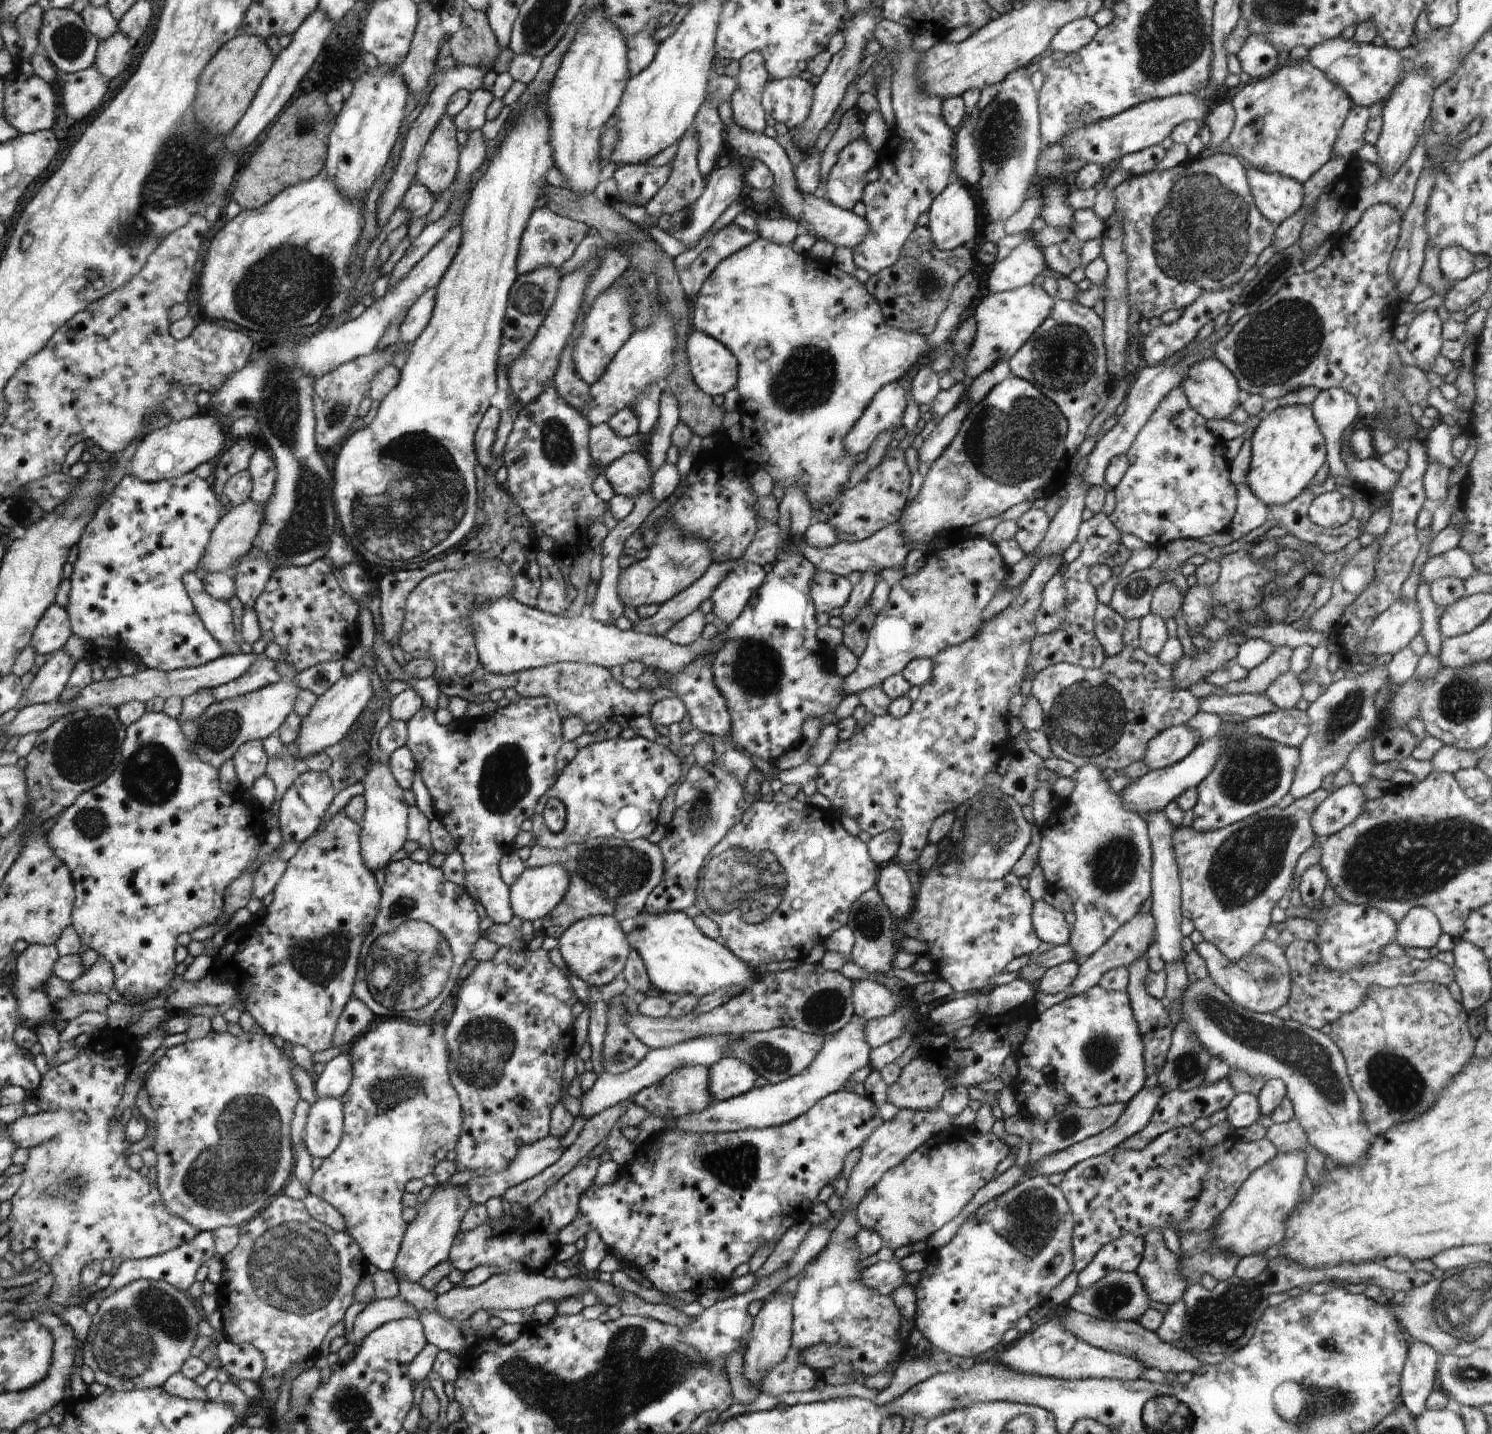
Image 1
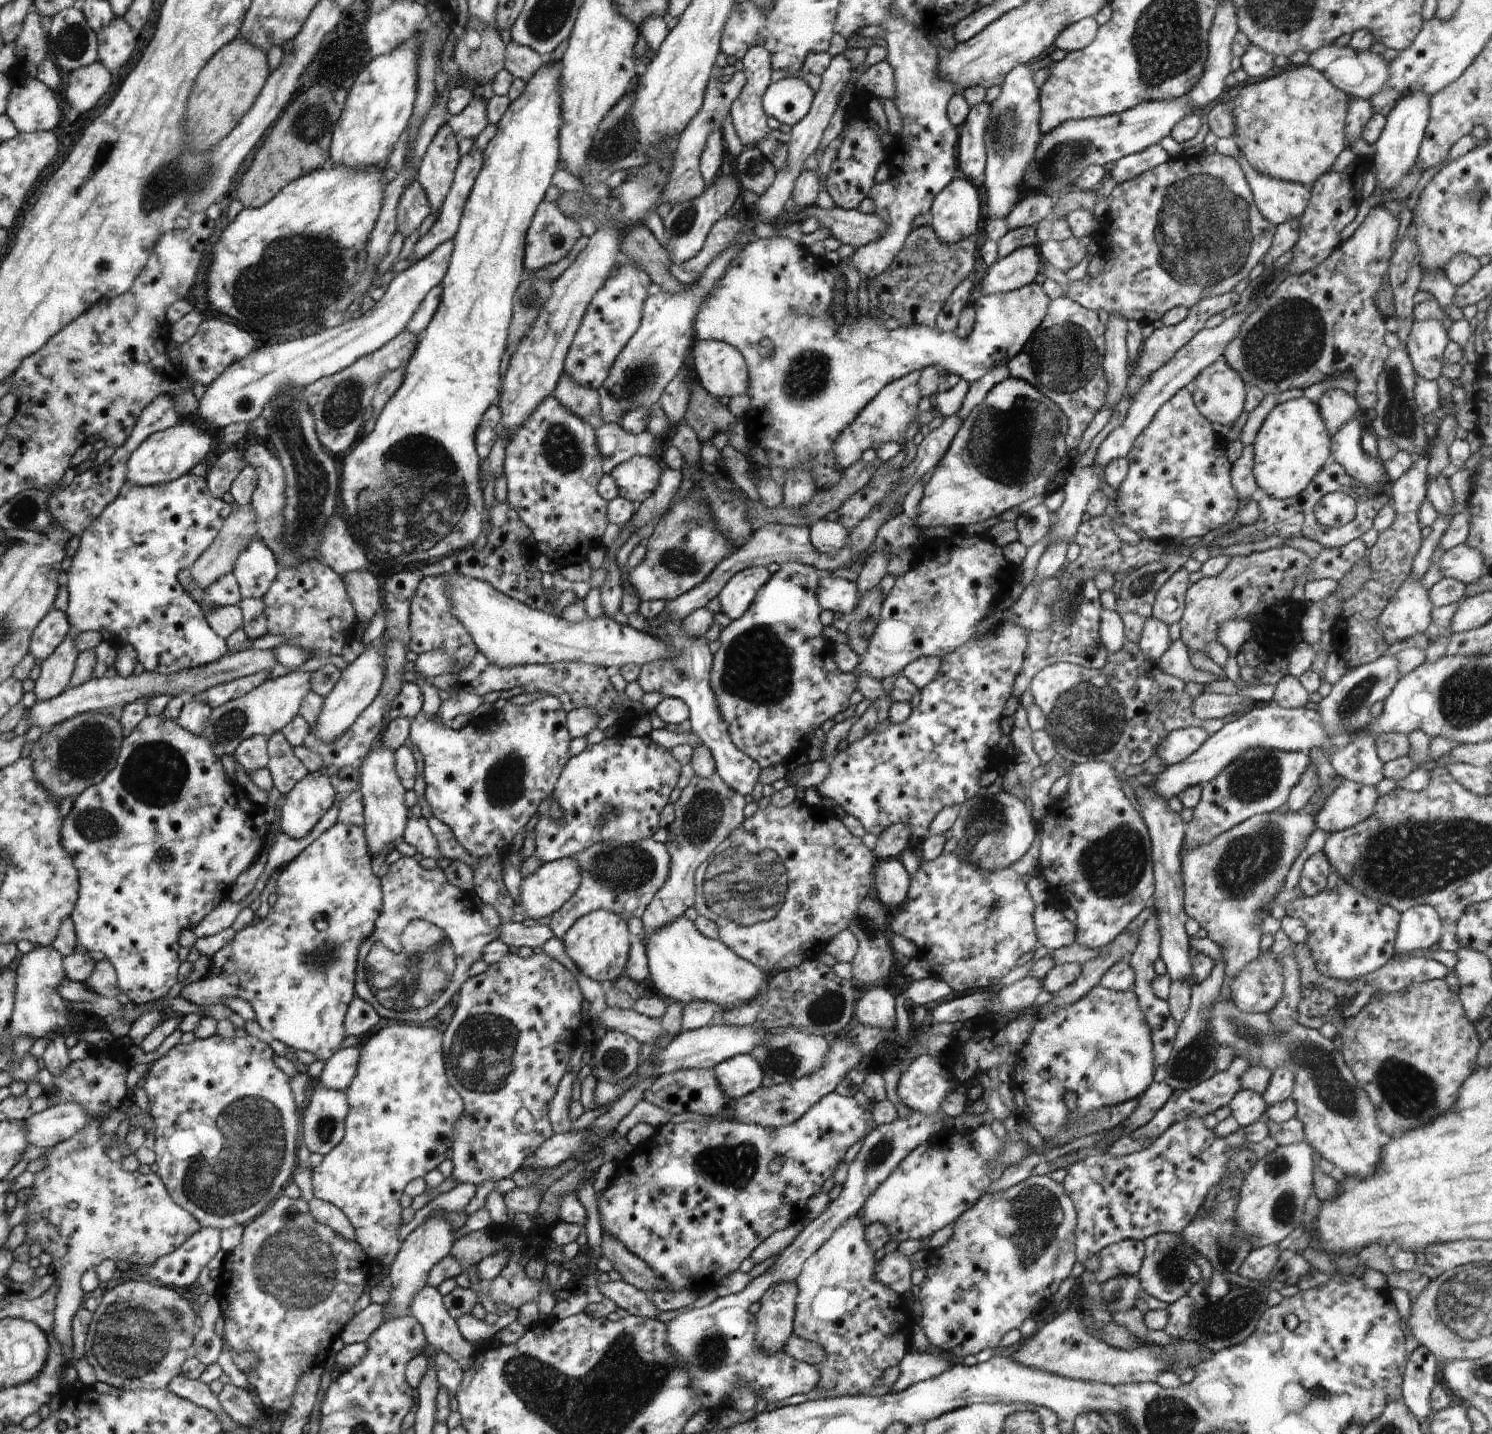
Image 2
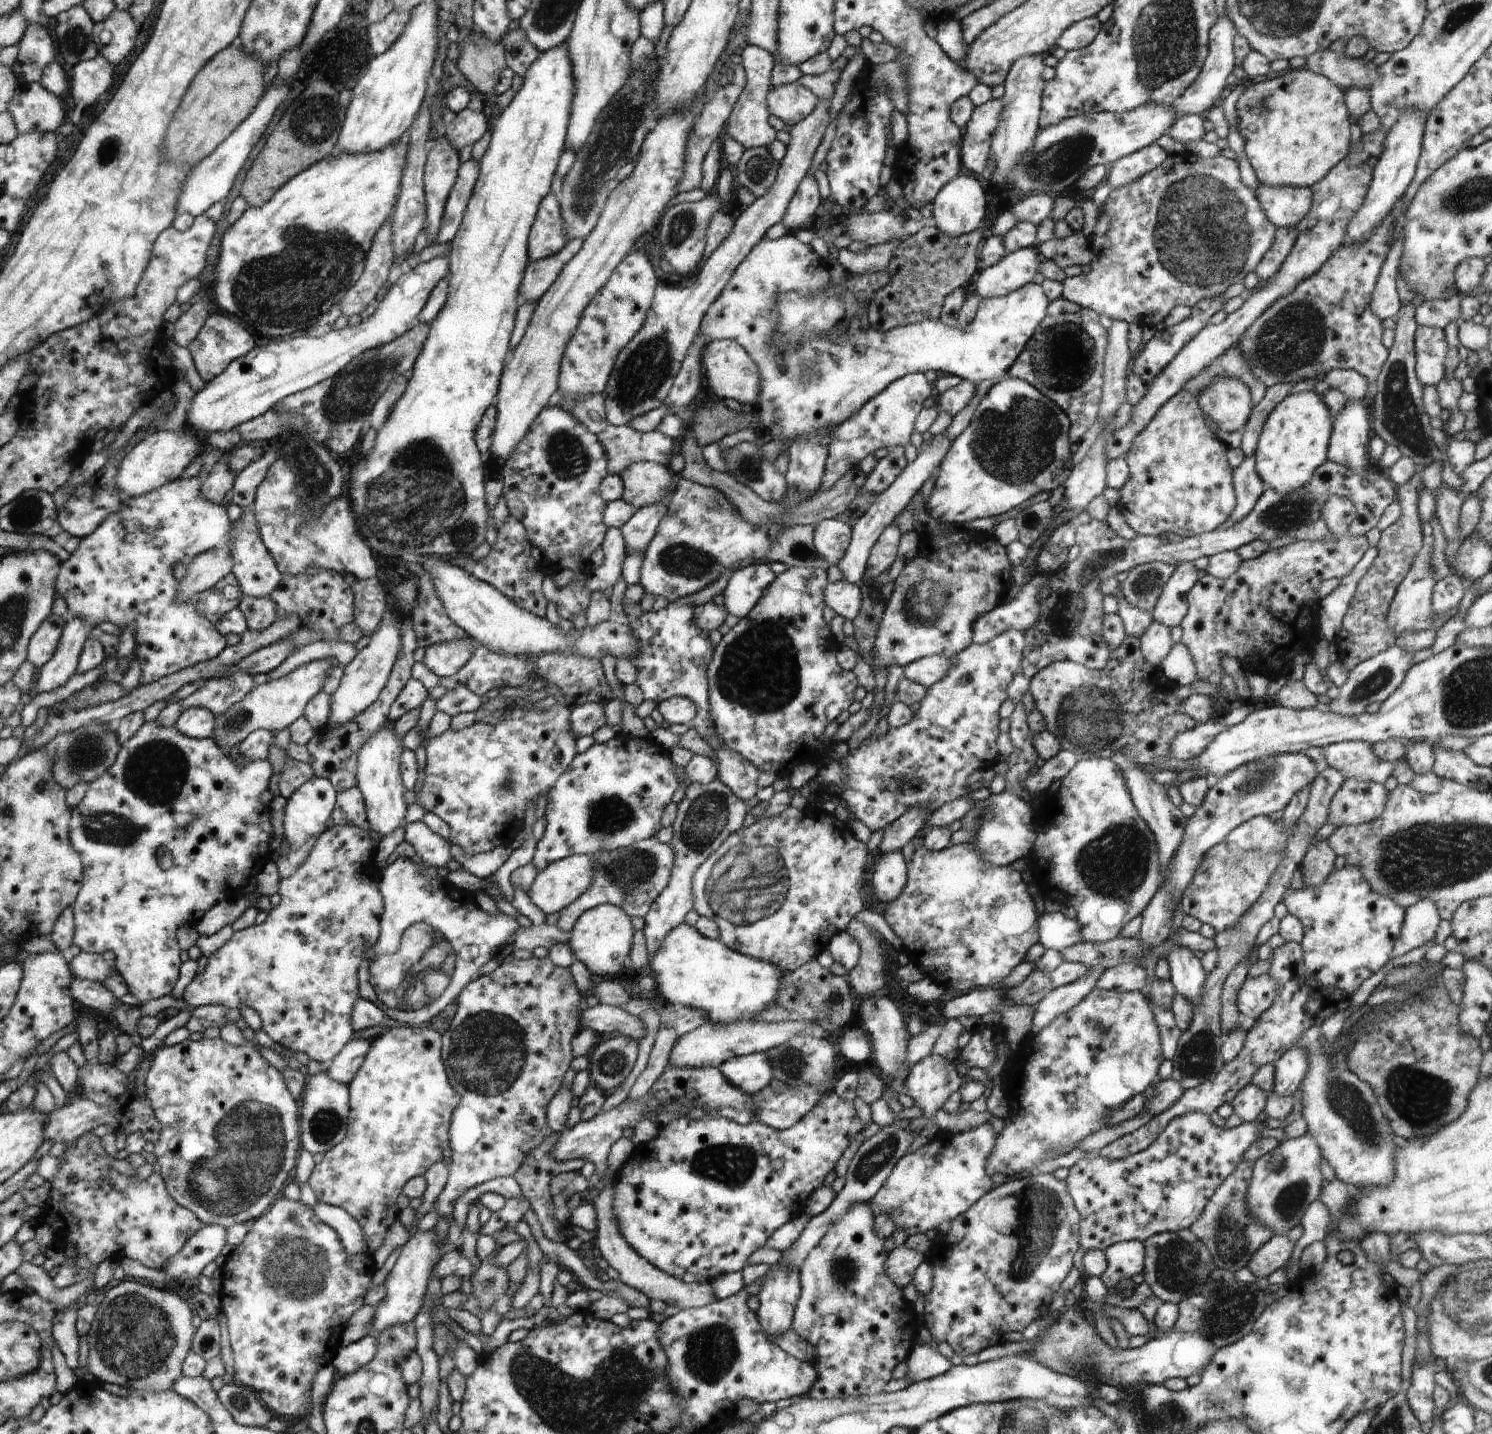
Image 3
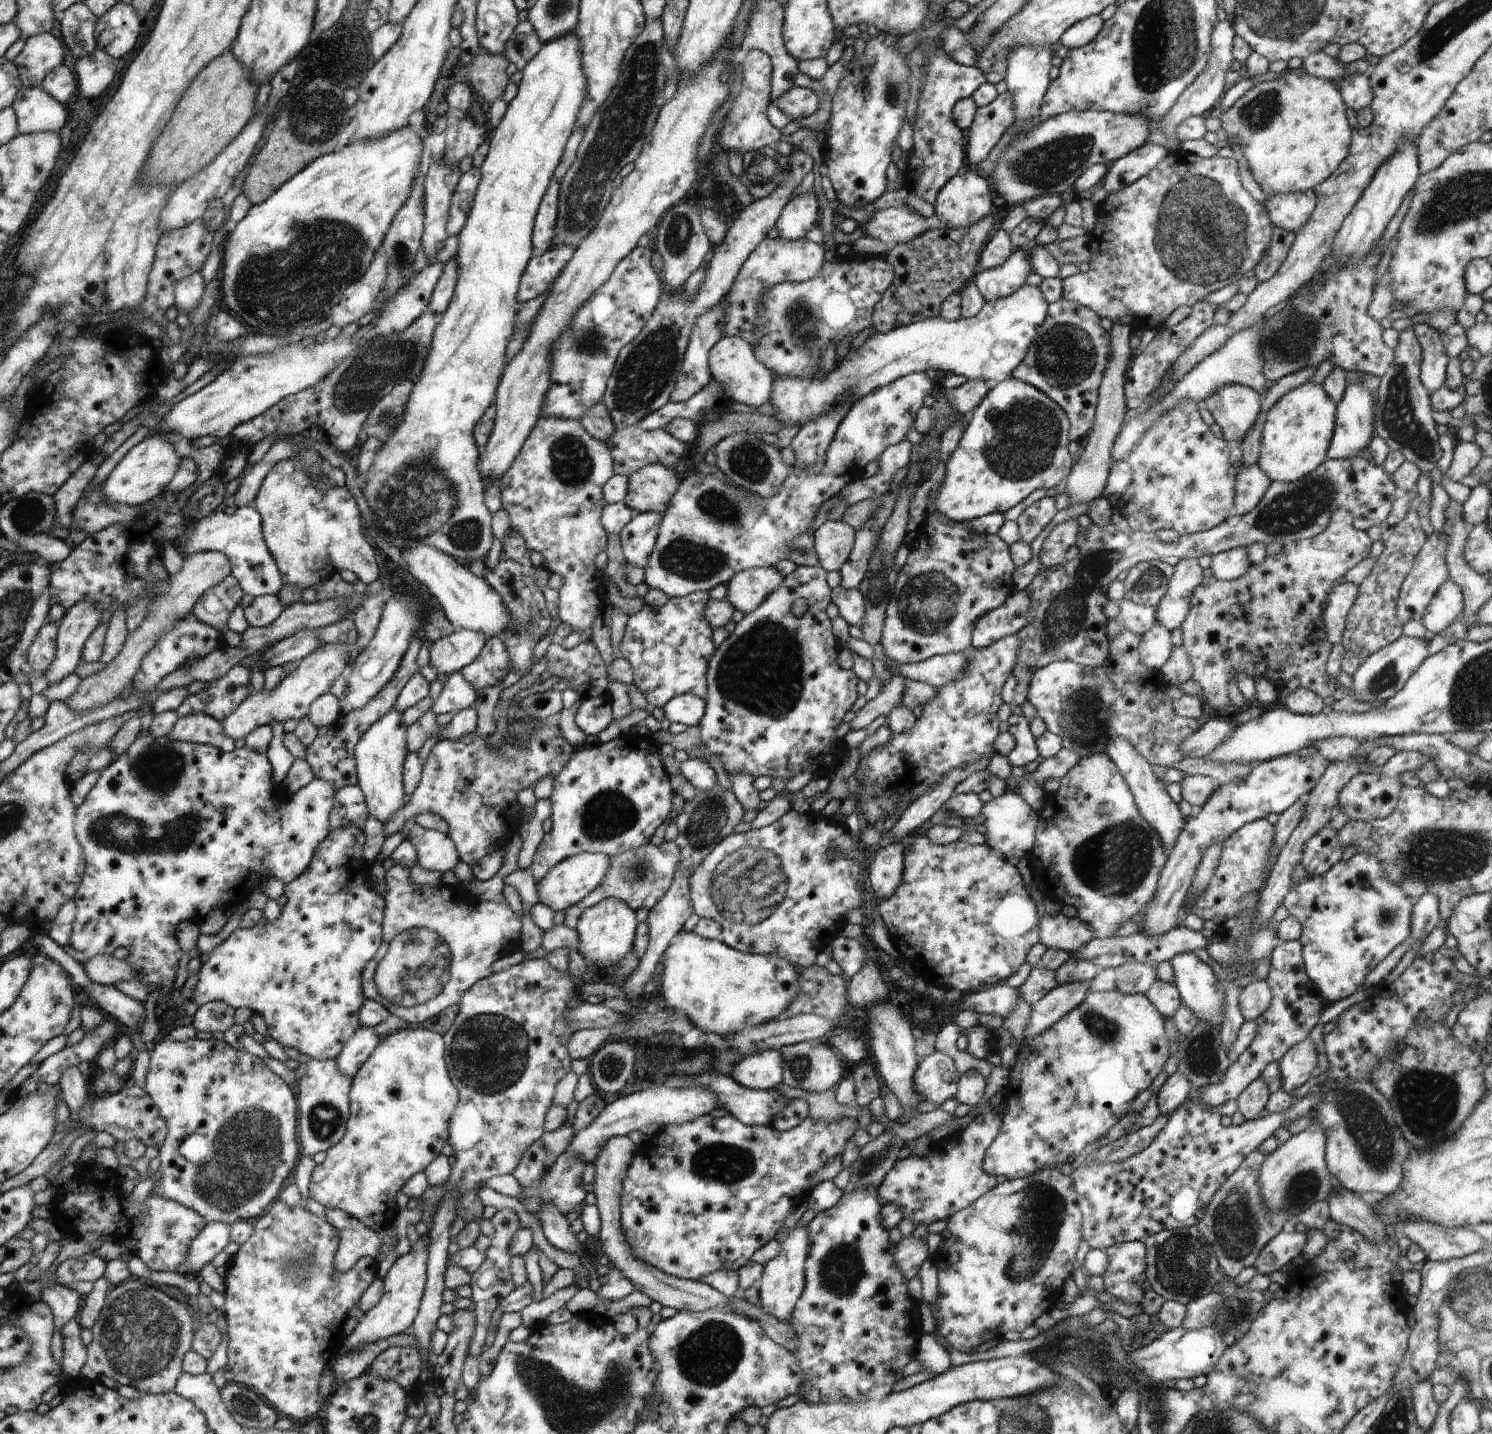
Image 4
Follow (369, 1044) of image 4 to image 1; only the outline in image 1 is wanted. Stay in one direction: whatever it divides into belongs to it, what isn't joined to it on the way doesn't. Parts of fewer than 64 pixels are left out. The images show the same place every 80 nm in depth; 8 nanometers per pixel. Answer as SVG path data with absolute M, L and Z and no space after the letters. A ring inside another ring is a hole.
M349 1053L340 1054L326 1063L322 1074L315 1076L315 1092L317 1097L332 1096L341 1098L351 1087L354 1064Z

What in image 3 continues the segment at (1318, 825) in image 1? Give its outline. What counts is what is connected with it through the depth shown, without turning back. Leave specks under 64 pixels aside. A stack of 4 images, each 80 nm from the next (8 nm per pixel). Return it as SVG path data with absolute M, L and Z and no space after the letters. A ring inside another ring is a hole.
M1355 778L1346 779L1332 797L1326 824L1334 823L1337 827L1341 827L1370 823L1383 813L1388 795L1384 784L1359 781Z

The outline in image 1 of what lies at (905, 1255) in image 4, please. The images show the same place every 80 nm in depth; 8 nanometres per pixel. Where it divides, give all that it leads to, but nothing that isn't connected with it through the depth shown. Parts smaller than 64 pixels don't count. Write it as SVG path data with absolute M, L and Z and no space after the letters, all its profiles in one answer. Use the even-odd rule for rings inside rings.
M896 1256L890 1261L877 1262L873 1266L864 1269L862 1280L870 1290L876 1290L876 1294L892 1295L900 1286L906 1285L907 1276Z

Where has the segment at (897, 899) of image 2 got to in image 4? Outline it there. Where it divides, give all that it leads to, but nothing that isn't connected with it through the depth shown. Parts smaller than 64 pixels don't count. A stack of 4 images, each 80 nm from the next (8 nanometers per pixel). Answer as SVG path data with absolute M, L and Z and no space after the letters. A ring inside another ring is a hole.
M886 841L870 865L870 884L878 898L888 898L902 882L904 849L900 843Z

